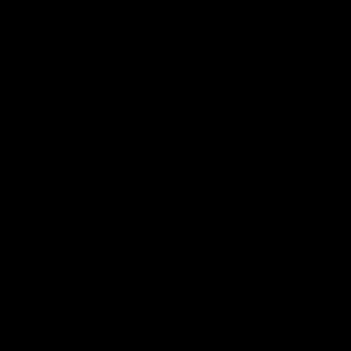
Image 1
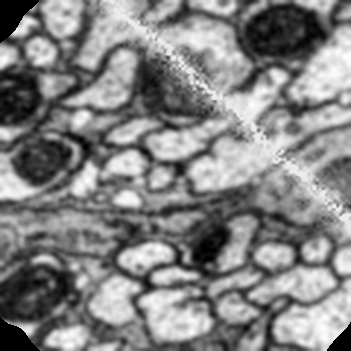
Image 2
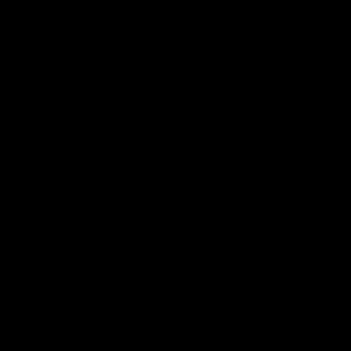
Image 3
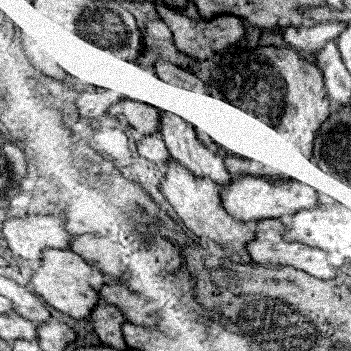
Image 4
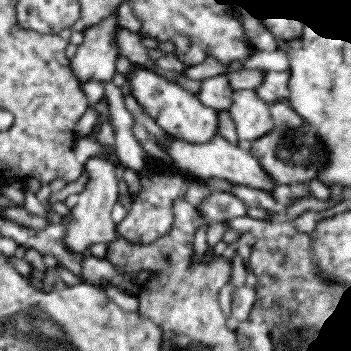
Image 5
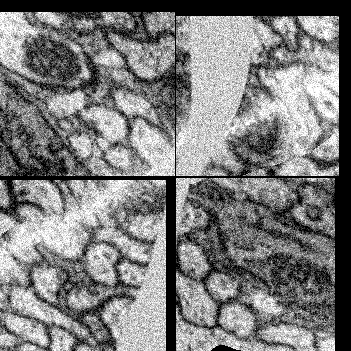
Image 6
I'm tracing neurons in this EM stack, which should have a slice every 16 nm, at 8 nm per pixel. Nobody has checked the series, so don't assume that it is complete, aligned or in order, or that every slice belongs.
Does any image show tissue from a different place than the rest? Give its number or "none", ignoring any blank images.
5

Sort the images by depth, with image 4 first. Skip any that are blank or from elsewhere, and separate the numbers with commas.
4, 2, 6

